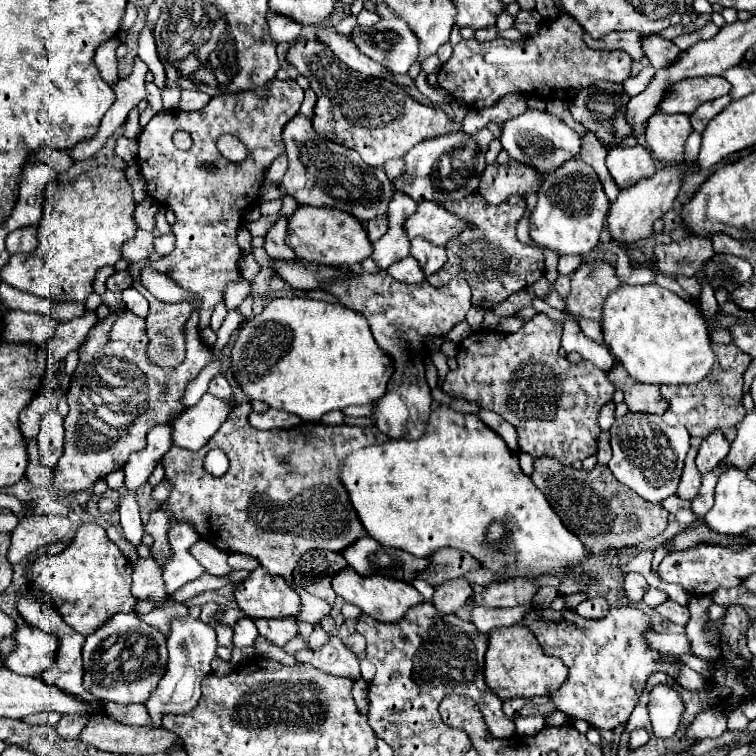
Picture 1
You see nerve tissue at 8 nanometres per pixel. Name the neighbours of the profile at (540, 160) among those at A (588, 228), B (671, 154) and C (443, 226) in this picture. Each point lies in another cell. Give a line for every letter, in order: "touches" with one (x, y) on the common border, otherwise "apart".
A: touches (563, 164)
B: apart
C: apart

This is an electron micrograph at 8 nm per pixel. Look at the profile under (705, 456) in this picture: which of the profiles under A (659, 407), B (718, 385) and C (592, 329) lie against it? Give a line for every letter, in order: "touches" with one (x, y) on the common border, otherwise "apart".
A: apart
B: touches (722, 432)
C: apart

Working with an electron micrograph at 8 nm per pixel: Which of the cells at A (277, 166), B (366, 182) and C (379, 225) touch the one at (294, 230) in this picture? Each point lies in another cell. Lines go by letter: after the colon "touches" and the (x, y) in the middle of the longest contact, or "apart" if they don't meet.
A: apart
B: touches (334, 208)
C: touches (367, 233)

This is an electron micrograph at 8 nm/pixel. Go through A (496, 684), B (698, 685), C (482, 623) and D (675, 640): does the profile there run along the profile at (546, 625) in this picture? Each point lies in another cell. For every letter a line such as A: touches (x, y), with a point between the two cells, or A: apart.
A: touches (547, 655)
B: touches (679, 671)
C: touches (523, 614)
D: touches (652, 645)

